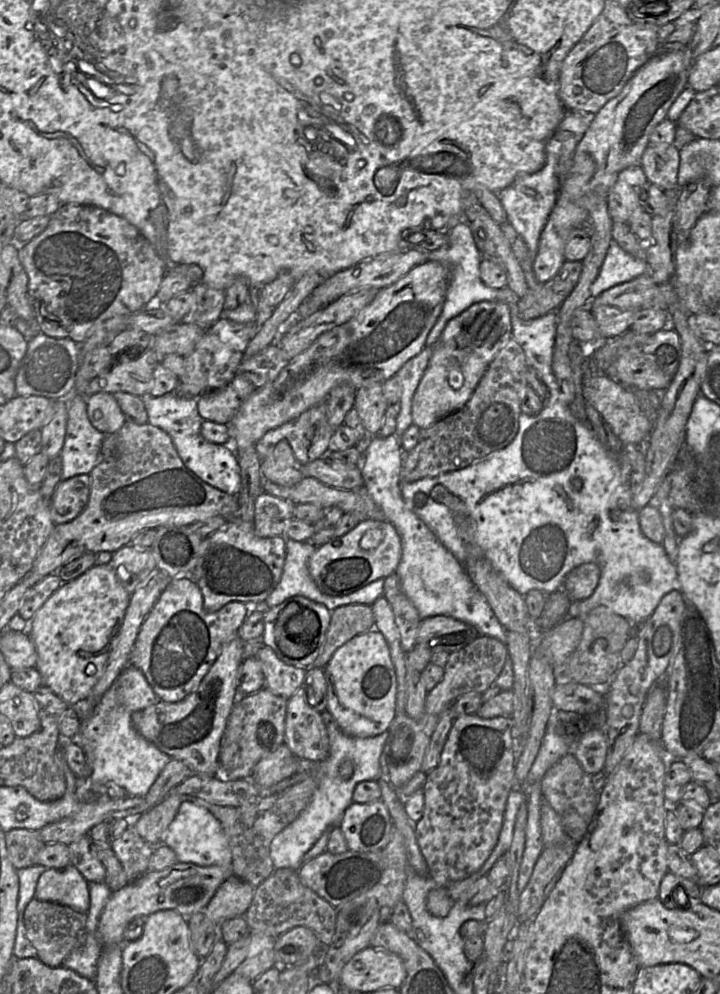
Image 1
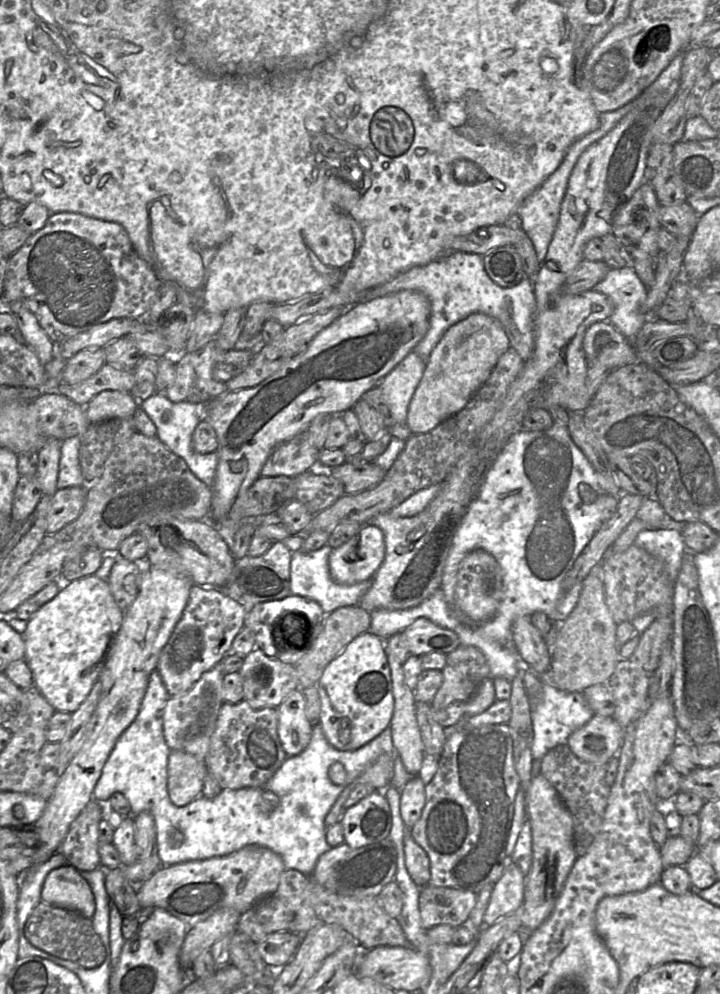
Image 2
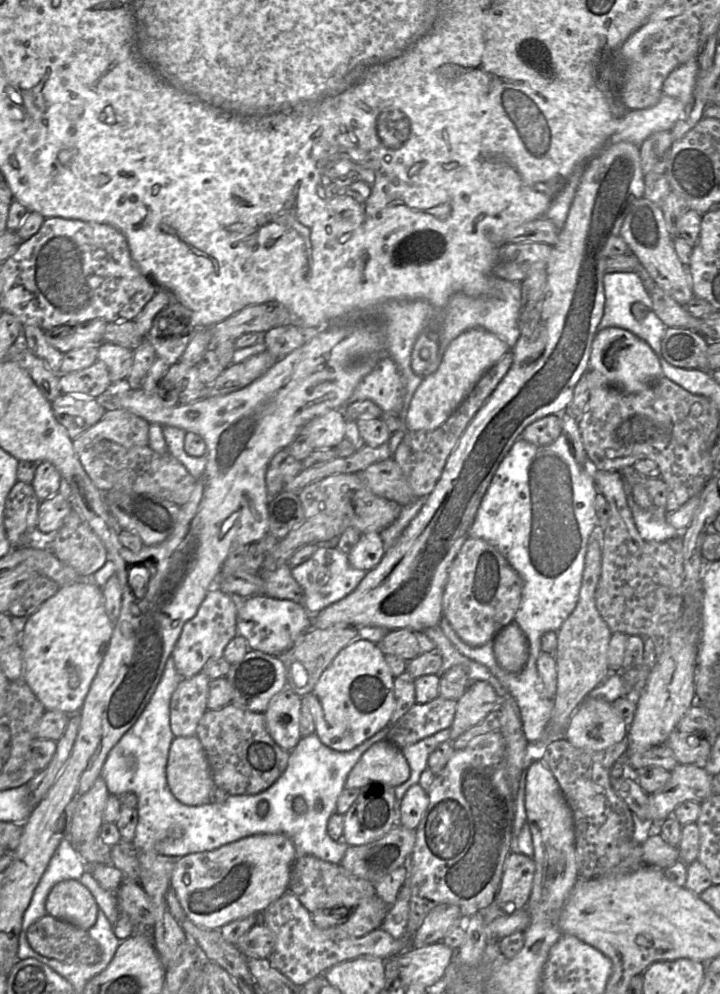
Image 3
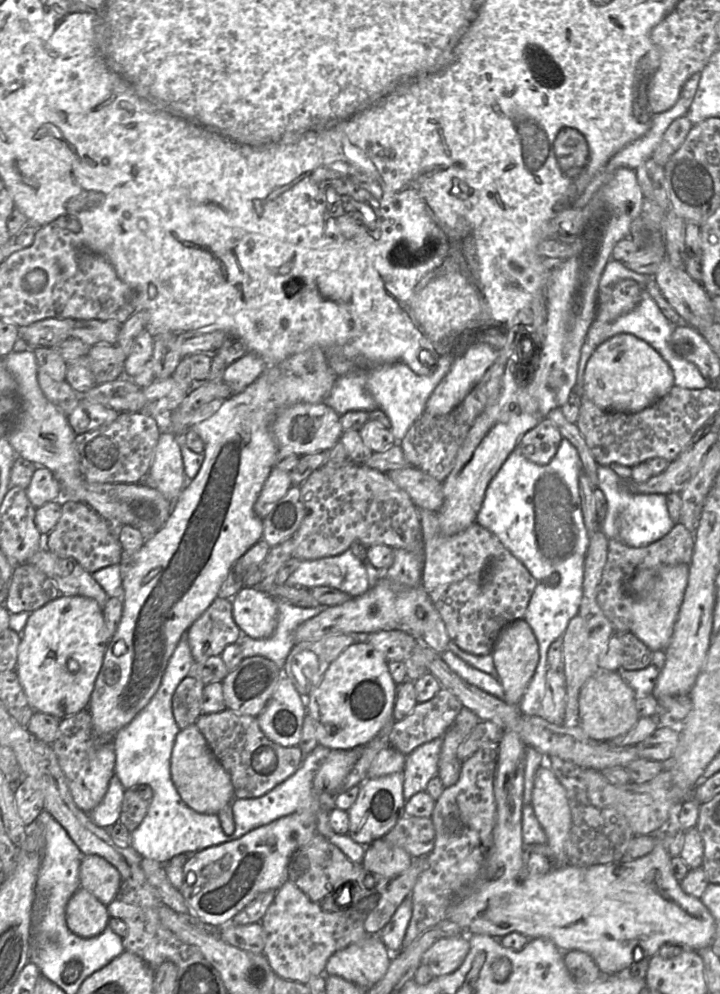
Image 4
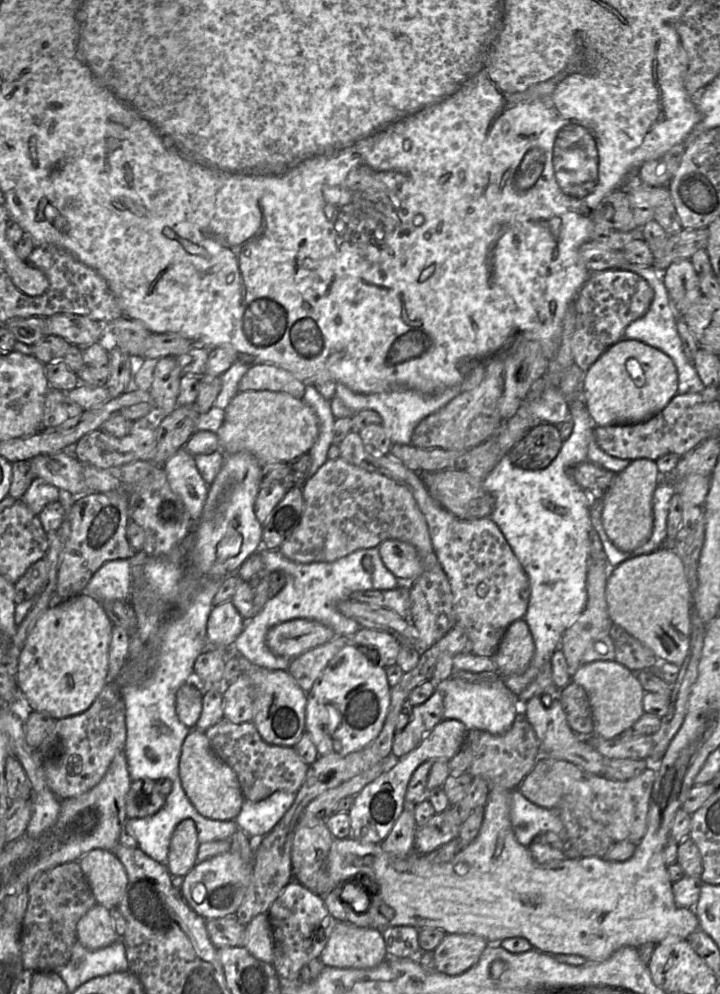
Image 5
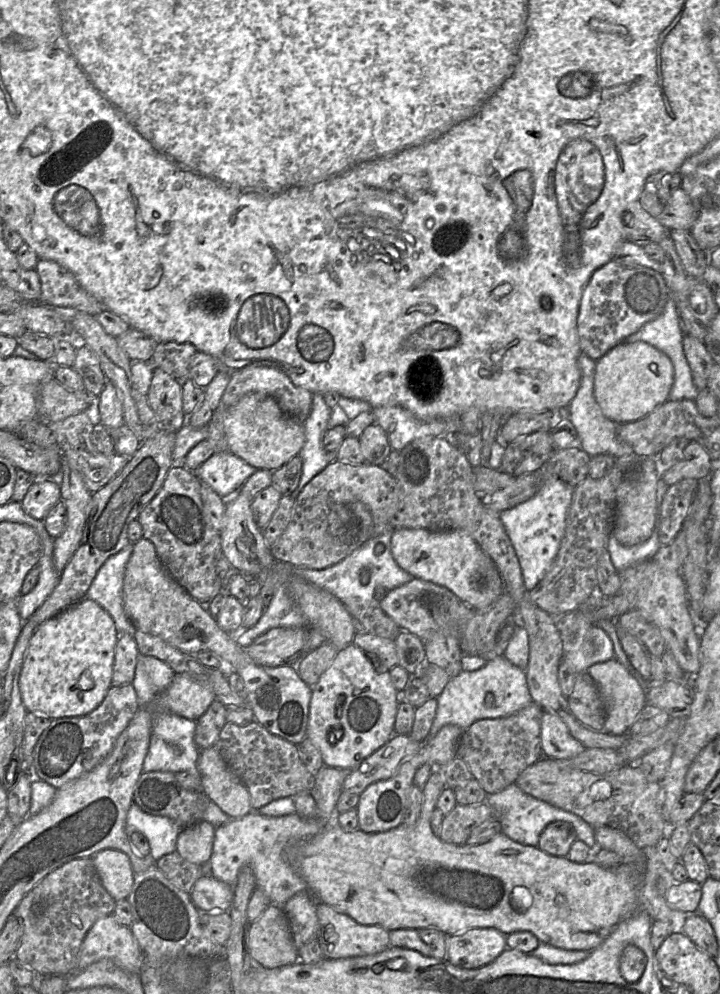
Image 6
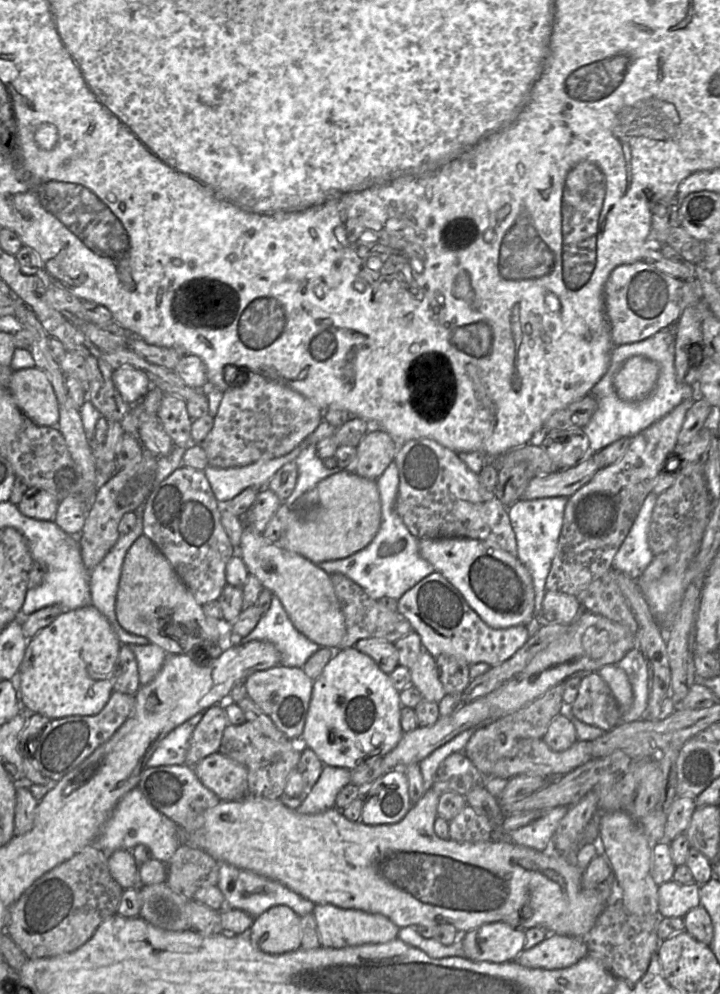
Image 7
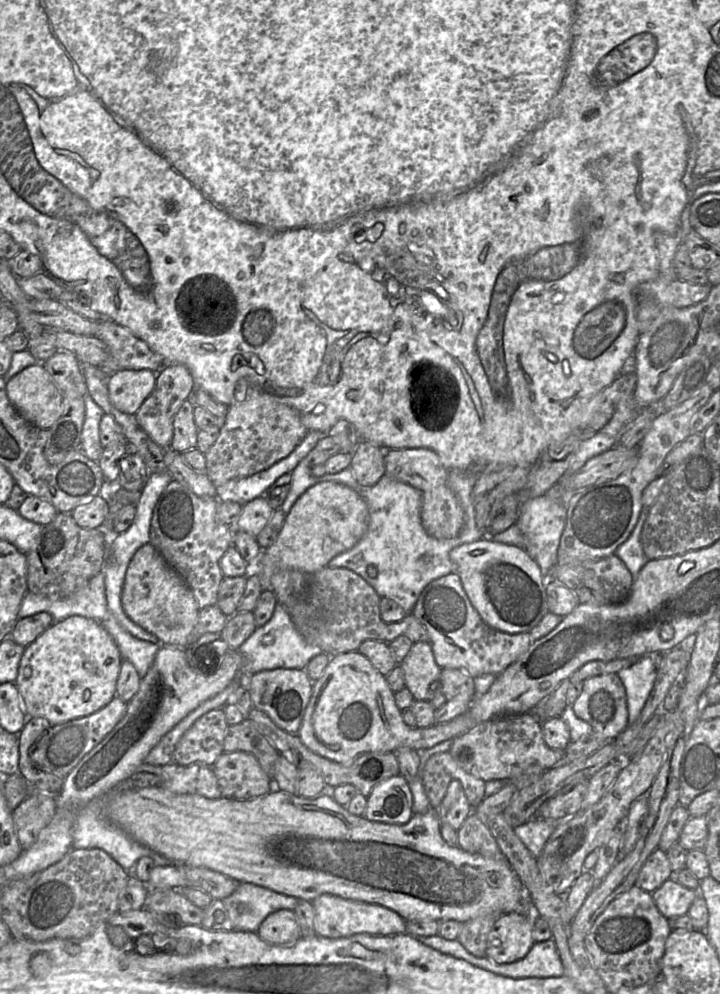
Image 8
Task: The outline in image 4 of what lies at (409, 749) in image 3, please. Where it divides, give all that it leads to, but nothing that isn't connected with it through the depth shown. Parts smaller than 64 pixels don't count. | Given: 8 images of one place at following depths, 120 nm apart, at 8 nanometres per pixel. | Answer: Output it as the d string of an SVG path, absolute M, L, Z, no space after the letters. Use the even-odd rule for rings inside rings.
M443 738L422 744L406 756L403 770L405 803L416 793L426 791L428 782L438 775Z

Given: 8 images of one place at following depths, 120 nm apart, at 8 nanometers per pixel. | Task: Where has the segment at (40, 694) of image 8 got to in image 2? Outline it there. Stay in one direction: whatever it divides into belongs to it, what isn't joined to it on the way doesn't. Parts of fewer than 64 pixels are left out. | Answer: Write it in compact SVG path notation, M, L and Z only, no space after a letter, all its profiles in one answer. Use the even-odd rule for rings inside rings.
M94 574L73 581L59 579L58 585L58 594L27 622L24 659L32 671L34 686L55 711L73 713L99 679L124 610L116 604L107 579Z

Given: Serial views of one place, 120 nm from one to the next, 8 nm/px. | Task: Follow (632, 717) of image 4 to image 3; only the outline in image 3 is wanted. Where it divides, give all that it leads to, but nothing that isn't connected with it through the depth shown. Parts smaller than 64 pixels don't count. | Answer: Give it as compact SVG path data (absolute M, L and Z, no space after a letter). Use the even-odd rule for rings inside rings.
M586 697L571 716L565 737L577 748L601 751L624 740L628 727L612 702Z

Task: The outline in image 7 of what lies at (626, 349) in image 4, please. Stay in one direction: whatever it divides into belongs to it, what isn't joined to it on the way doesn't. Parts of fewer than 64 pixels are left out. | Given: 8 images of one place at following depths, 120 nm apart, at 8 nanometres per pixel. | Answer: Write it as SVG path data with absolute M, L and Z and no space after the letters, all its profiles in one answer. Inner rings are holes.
M634 356L626 360L613 379L618 396L628 402L639 401L655 388L660 368L644 357Z

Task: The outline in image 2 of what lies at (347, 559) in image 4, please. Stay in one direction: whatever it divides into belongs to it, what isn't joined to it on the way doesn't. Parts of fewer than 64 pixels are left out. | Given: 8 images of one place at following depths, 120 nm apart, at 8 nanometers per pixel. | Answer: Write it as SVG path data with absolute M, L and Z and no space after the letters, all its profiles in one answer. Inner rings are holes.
M328 543L320 549L312 552L301 550L291 551L290 563L290 593L303 596L317 602L325 614L328 614L343 606L358 605L362 596L370 588L372 581L366 580L353 585L336 583L330 576L328 558L331 553Z

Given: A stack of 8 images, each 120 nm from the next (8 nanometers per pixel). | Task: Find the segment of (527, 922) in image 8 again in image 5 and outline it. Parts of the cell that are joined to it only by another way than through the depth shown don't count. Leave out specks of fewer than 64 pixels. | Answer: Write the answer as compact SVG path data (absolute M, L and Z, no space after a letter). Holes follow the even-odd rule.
M447 934L433 950L435 970L459 975L474 966L488 946L488 941L472 934Z

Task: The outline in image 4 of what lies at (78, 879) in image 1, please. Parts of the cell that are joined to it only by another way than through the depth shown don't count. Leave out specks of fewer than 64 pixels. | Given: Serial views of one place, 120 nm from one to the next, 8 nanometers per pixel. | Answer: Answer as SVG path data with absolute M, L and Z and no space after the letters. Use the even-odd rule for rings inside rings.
M83 887L69 899L65 915L68 928L84 938L101 934L110 920L107 905Z

